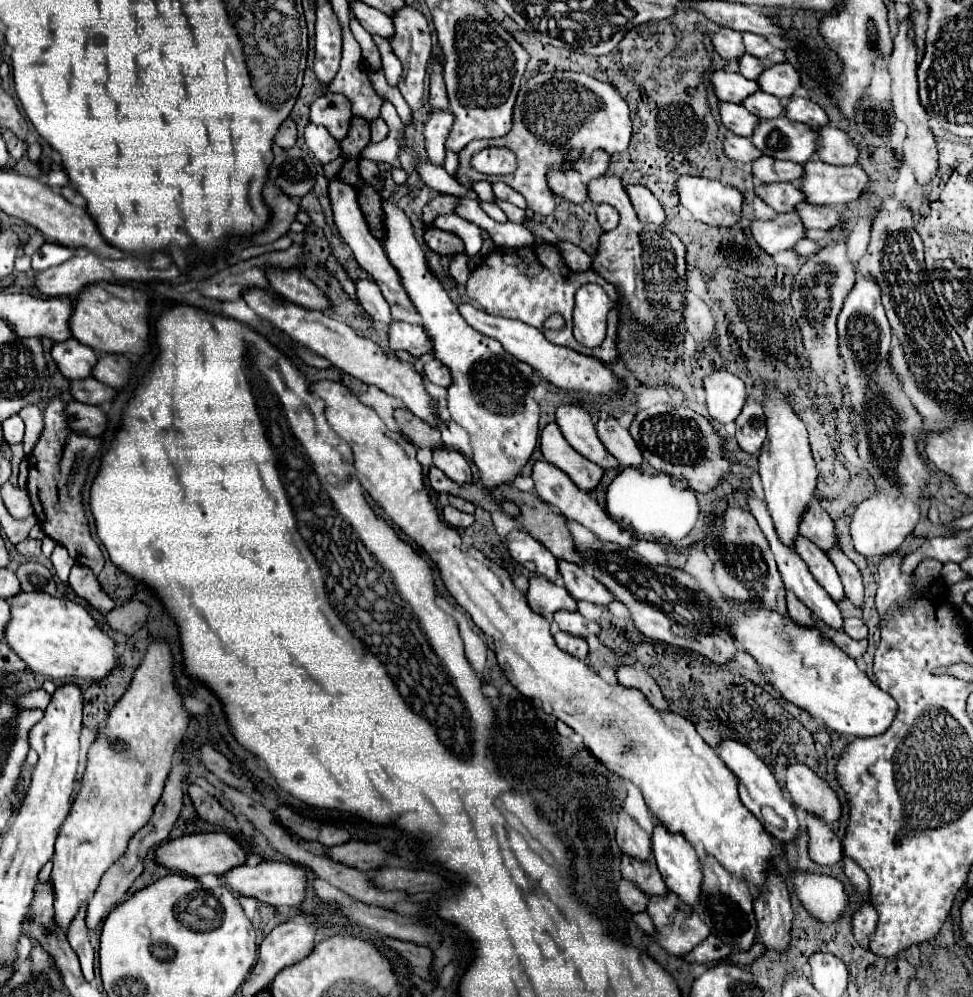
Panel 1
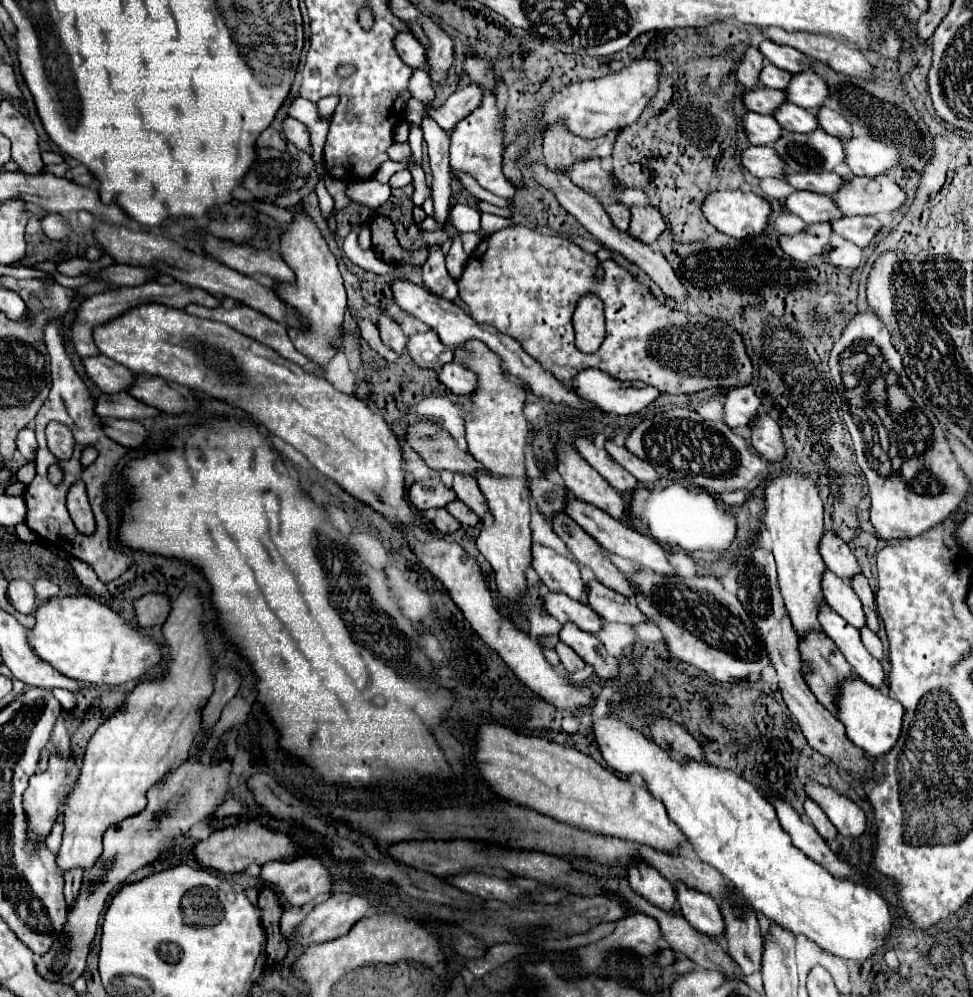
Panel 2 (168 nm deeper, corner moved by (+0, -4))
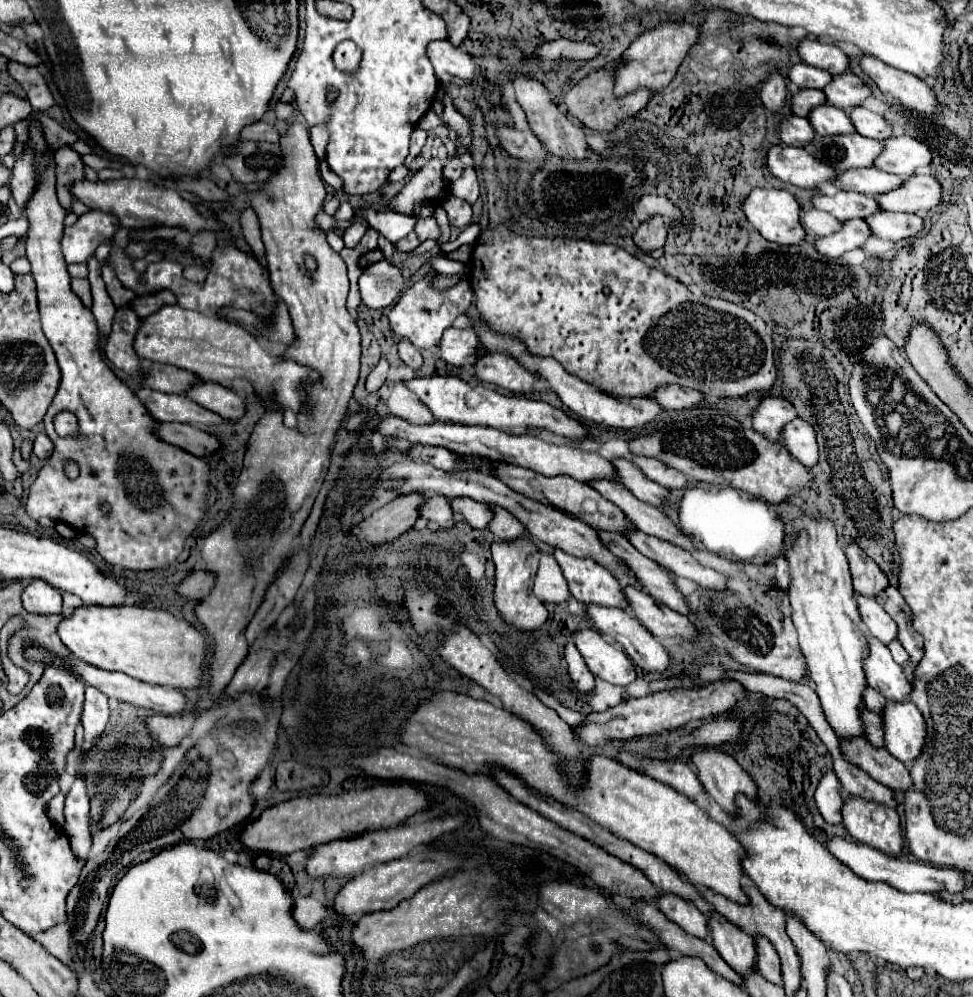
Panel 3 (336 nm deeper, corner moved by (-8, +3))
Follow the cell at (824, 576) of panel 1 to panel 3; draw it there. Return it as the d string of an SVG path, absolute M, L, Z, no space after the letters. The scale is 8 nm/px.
M856 594L856 602L860 618L874 638L878 638L884 644L896 638L896 622L884 612L884 608L874 598L864 598L862 594Z

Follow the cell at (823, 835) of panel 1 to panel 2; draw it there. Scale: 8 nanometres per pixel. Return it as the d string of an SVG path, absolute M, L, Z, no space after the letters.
M806 799L804 809L806 809L806 815L810 817L812 825L816 827L816 831L818 831L826 841L836 837L836 827L830 823L830 819L826 817L826 813L824 813L812 799Z

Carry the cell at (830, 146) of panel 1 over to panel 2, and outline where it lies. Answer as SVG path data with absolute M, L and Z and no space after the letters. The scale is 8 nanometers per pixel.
M868 137L844 141L844 151L848 153L846 165L858 177L878 177L900 163L900 153L894 147Z

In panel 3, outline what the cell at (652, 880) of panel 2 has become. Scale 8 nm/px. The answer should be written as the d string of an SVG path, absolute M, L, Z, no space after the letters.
M660 892L660 898L656 898L656 904L684 932L698 936L698 938L708 938L706 916L692 902L680 898L672 892Z

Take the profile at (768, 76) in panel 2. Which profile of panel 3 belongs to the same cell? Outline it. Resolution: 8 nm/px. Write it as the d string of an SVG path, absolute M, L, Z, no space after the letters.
M798 62L798 64L788 66L788 80L800 88L818 88L820 90L832 80L832 76L820 68Z

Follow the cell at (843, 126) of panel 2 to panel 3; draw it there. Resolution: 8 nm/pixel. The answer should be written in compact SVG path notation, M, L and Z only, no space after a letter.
M852 108L848 112L848 118L852 120L854 128L858 134L866 136L866 138L876 138L876 140L886 140L890 136L890 128L886 124L886 120L866 108Z

